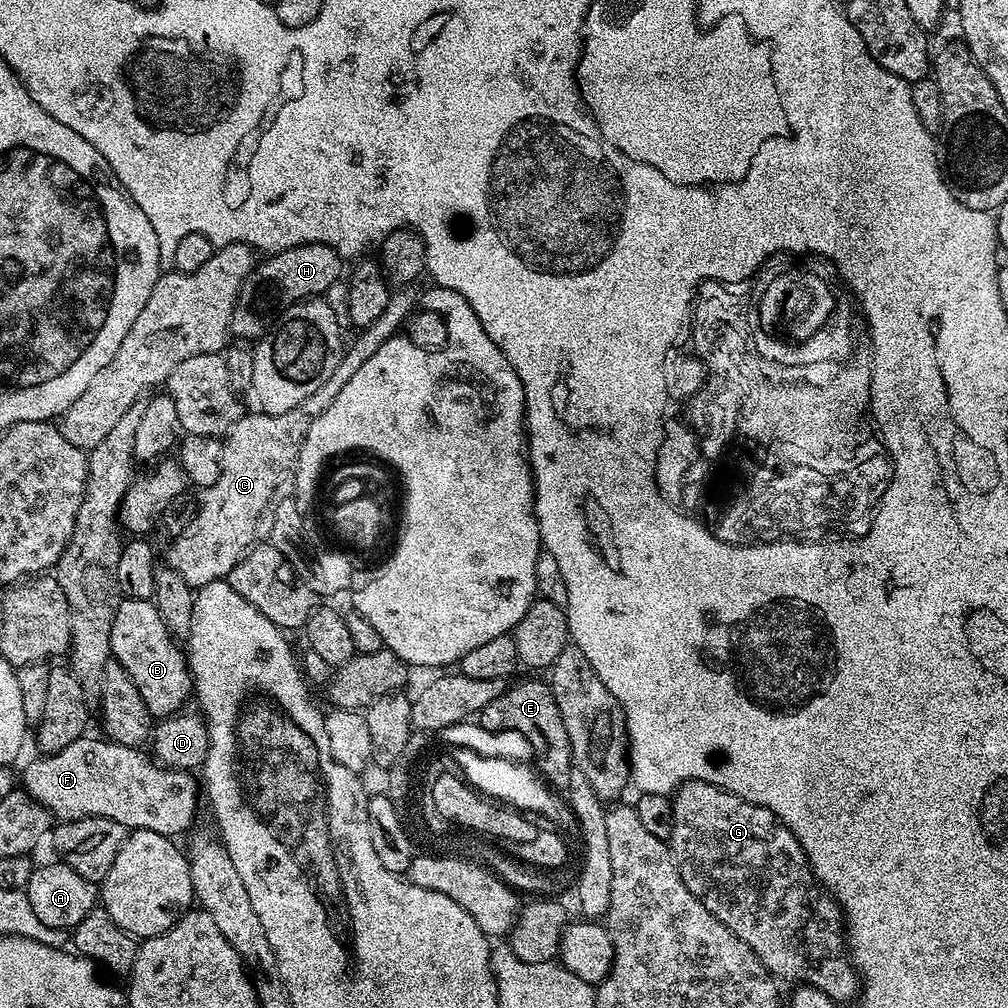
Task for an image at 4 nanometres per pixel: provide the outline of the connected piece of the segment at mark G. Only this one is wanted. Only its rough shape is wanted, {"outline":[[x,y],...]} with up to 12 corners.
{"outline":[[688,780],[686,890],[777,981],[861,983],[844,913],[766,806]]}

